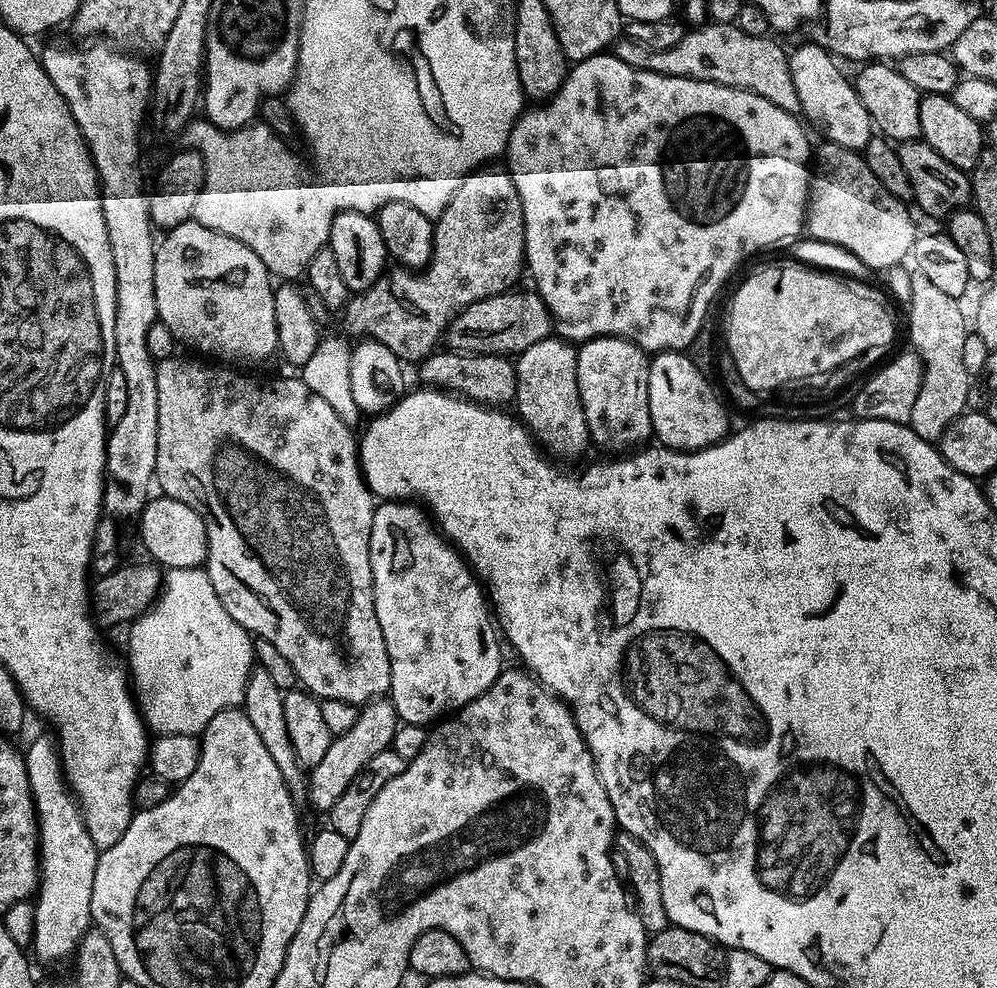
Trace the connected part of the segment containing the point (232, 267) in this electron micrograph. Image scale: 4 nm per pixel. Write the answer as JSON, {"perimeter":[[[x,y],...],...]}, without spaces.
{"perimeter":[[[194,218],[167,229],[167,231],[163,233],[163,236],[164,241],[161,239],[159,243],[155,245],[154,297],[157,299],[158,320],[169,327],[174,340],[181,345],[182,343],[189,344],[190,347],[197,348],[200,352],[209,352],[212,356],[221,356],[221,358],[224,359],[221,361],[235,362],[237,365],[260,364],[263,360],[270,359],[272,355],[275,354],[276,356],[279,349],[279,338],[278,330],[276,329],[274,280],[268,271],[268,267],[262,262],[262,258],[258,258],[258,254],[254,254],[254,250],[250,250],[250,246],[238,242],[238,238],[230,238],[218,230],[210,230],[206,226],[199,224]]]}

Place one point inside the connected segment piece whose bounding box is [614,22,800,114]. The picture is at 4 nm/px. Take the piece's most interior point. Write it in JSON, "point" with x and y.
{"point":[723,53]}

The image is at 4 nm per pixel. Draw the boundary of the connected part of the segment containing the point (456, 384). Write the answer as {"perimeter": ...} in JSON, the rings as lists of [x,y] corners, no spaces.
{"perimeter":[[[437,350],[431,356],[425,356],[419,362],[420,376],[425,385],[439,386],[453,394],[459,394],[465,400],[475,400],[477,404],[485,406],[508,406],[516,399],[516,365],[507,355],[486,353],[479,355],[475,352],[456,352],[451,350]]]}

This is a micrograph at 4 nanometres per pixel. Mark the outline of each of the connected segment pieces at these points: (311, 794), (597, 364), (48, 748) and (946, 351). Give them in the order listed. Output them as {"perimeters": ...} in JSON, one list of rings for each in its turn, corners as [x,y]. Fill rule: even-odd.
{"perimeters":[[[[360,710],[356,716],[356,721],[345,730],[344,733],[333,735],[330,742],[330,750],[326,750],[326,755],[322,758],[322,762],[318,762],[318,766],[314,766],[308,773],[308,800],[314,807],[320,811],[320,814],[327,814],[334,806],[334,802],[338,802],[338,798],[342,798],[342,793],[346,791],[346,786],[350,786],[350,782],[354,782],[354,778],[364,769],[366,762],[370,762],[370,758],[374,758],[374,754],[379,752],[387,752],[392,747],[392,739],[398,727],[397,715],[392,710],[387,712],[364,712],[368,710]]],[[[595,336],[592,340],[583,341],[576,348],[576,362],[578,394],[582,398],[582,410],[586,414],[591,443],[609,448],[612,451],[609,453],[612,454],[624,454],[629,450],[639,449],[647,441],[644,439],[653,435],[648,401],[649,353],[621,336]]],[[[49,736],[38,737],[29,746],[28,752],[26,748],[23,757],[30,790],[36,803],[36,825],[40,831],[40,883],[34,893],[34,934],[30,948],[32,952],[36,951],[36,956],[42,963],[56,964],[68,955],[69,959],[77,951],[83,936],[93,927],[90,894],[94,894],[94,870],[98,849],[91,841],[81,807],[65,779],[57,741]]],[[[913,271],[910,298],[907,300],[908,336],[912,339],[911,347],[924,363],[922,386],[918,390],[918,398],[914,398],[914,410],[910,410],[908,424],[913,432],[917,432],[924,440],[939,441],[944,431],[968,408],[968,390],[970,375],[962,362],[962,344],[970,333],[969,325],[964,325],[964,312],[960,309],[961,301],[955,296],[946,294],[935,288],[922,273]]]]}

